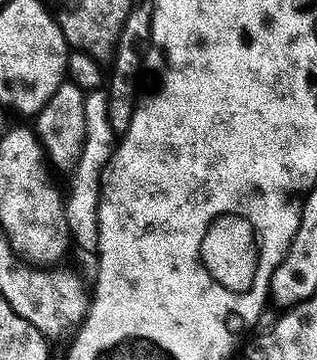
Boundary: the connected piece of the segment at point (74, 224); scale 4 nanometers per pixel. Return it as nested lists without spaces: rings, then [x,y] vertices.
[[[101,87],[85,93],[86,103],[86,139],[82,147],[80,162],[71,170],[72,186],[66,189],[64,214],[68,230],[72,236],[72,245],[84,253],[95,254],[99,250],[98,243],[98,207],[100,206],[100,184],[104,182],[104,168],[112,157],[112,150],[118,144],[118,135],[110,127],[108,114],[108,90]]]

